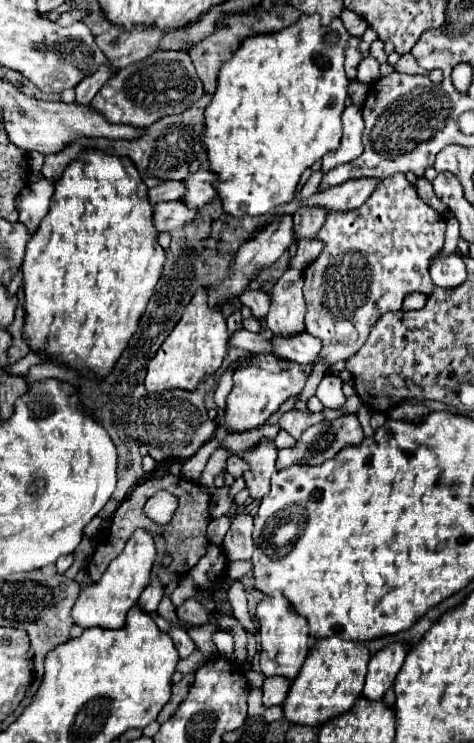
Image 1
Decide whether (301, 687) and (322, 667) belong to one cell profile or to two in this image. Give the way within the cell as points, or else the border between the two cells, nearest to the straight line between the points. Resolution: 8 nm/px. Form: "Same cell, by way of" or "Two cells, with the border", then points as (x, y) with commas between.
Same cell, by way of (301, 684)

